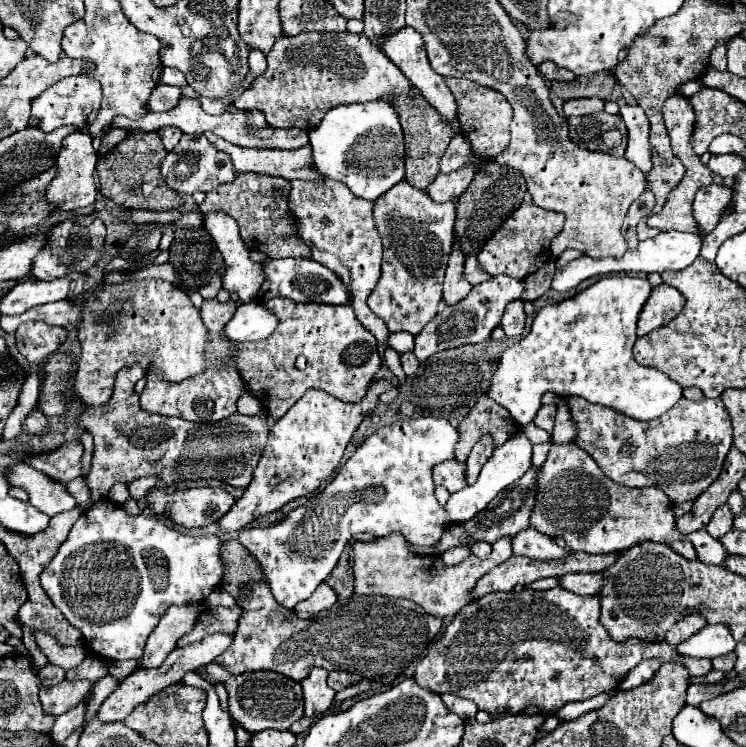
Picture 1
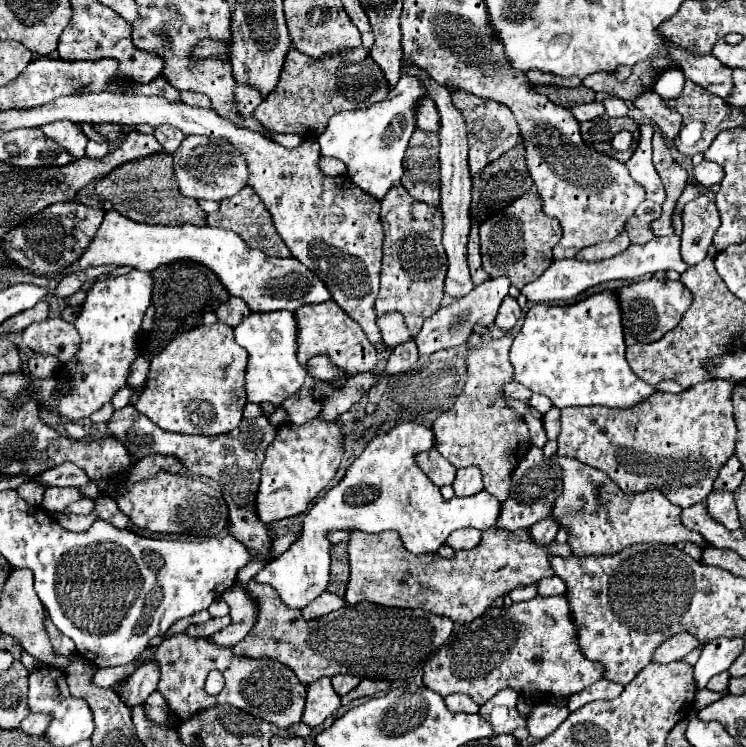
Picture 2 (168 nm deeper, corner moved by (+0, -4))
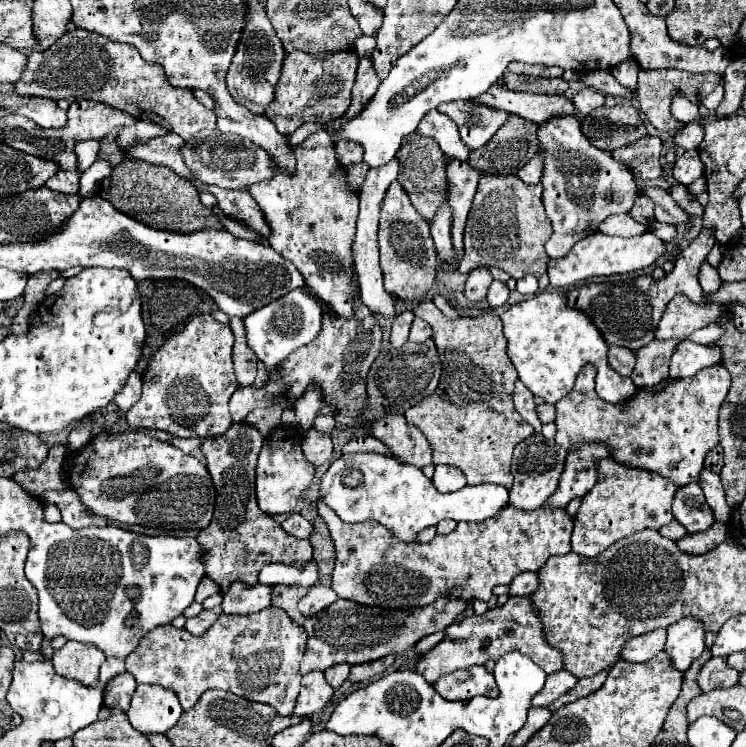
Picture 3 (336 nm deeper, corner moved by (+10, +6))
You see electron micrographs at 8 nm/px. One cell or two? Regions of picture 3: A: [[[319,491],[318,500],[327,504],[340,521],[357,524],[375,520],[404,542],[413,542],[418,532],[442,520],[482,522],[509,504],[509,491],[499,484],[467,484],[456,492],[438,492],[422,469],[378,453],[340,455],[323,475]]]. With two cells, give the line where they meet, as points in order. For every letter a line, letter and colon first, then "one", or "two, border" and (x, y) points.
A: one

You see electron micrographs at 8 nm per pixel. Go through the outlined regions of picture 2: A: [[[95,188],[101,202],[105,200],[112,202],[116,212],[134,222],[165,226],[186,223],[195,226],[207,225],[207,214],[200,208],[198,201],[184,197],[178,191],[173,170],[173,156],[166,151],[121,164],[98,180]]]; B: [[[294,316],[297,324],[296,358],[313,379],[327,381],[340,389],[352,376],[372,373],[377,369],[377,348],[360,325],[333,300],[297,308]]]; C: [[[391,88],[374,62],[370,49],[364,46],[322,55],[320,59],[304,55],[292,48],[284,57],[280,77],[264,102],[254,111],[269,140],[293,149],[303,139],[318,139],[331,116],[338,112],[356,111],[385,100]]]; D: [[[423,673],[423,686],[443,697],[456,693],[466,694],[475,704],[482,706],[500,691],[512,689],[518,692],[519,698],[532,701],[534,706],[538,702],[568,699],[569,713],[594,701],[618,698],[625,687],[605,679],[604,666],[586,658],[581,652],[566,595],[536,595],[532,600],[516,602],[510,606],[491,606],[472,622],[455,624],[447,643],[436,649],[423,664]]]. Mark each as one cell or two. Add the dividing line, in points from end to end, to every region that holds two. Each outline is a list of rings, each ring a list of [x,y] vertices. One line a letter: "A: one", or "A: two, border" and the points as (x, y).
A: one
B: two, border (306, 368), (305, 364), (314, 355), (325, 355), (338, 370), (337, 374), (326, 380)
C: two, border (263, 127), (269, 127), (274, 132), (295, 133), (302, 139)
D: two, border (604, 679), (595, 681), (589, 687), (585, 687), (568, 699)

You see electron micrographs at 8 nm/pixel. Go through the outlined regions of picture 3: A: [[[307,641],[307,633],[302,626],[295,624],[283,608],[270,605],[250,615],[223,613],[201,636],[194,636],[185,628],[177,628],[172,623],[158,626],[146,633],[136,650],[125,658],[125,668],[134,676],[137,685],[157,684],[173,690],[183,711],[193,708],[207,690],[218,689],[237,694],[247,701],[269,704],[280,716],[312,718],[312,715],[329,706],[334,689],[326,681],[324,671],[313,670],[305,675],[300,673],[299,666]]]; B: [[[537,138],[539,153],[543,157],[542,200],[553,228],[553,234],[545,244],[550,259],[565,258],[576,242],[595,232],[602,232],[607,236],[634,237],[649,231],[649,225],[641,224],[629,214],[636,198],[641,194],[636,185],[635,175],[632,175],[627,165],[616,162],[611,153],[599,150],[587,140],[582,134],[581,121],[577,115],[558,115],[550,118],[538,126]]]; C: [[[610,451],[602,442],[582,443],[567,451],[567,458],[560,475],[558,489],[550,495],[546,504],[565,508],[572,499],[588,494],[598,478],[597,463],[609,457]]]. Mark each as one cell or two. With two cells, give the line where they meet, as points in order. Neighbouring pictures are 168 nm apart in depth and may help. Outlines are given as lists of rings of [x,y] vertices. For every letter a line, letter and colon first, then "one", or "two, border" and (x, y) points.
A: two, border (303, 675), (300, 679), (298, 695), (292, 711), (293, 714)
B: two, border (628, 213), (610, 215), (598, 227), (599, 231)
C: one

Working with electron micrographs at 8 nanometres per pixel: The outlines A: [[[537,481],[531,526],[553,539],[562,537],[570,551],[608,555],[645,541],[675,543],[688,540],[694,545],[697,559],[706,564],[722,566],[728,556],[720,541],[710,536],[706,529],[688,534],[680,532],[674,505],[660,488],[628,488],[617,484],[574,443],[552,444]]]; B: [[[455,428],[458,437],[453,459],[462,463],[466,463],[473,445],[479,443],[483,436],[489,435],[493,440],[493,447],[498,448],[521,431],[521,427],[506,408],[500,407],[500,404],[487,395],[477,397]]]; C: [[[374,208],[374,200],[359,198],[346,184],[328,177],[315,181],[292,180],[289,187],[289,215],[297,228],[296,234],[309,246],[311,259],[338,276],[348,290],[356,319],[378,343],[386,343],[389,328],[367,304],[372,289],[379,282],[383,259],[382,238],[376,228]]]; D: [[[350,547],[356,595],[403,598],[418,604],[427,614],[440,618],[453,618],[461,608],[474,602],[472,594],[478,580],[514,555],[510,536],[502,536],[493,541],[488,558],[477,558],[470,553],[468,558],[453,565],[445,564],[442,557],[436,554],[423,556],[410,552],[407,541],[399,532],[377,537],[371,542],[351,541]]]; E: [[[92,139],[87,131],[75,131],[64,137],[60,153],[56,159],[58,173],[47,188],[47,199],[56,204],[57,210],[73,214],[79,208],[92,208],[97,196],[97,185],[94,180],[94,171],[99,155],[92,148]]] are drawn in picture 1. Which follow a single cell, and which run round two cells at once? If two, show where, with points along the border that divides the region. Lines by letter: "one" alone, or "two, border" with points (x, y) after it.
A: one
B: one
C: one
D: one
E: one

